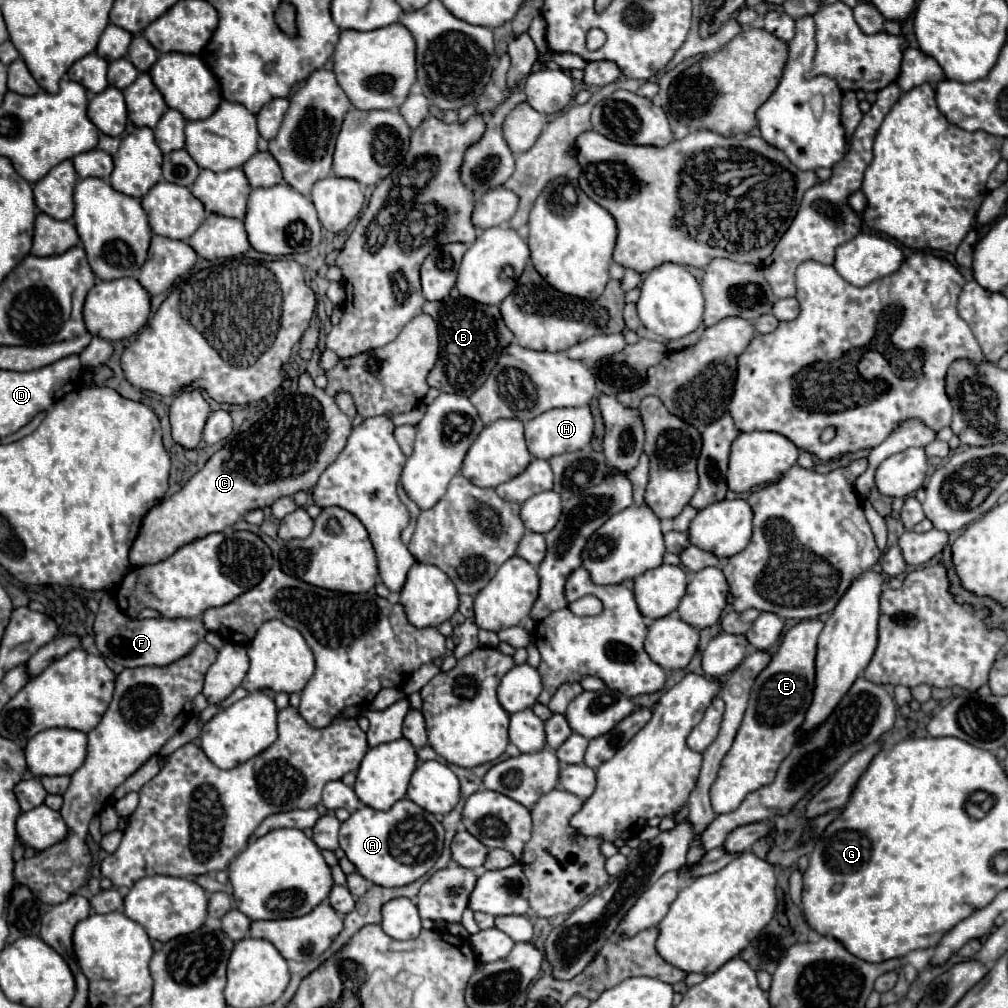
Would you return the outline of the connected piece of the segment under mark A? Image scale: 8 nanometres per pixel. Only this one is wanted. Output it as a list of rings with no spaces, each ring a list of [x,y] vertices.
[[[398,800],[388,812],[378,812],[370,806],[354,812],[342,822],[338,832],[340,848],[356,866],[356,872],[378,886],[406,886],[424,876],[442,852],[444,828],[440,820],[416,806],[412,800]]]

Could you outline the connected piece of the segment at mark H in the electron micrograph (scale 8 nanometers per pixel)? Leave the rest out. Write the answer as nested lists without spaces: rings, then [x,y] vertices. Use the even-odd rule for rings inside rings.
[[[588,406],[556,408],[556,410],[550,410],[550,412],[544,412],[544,414],[540,414],[534,420],[524,424],[526,444],[528,444],[528,450],[534,458],[550,460],[550,456],[584,448],[592,438],[592,426],[594,426],[594,420],[592,420],[592,414],[590,414]]]

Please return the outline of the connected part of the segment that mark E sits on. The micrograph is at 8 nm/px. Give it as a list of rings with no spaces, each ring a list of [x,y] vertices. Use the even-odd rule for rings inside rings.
[[[818,618],[802,620],[792,626],[784,634],[770,664],[754,680],[744,720],[738,728],[732,748],[726,752],[720,764],[718,778],[710,788],[710,802],[716,814],[736,810],[746,794],[770,784],[776,778],[780,762],[790,754],[790,748],[794,748],[798,728],[812,702],[814,656],[822,628],[824,624]]]

